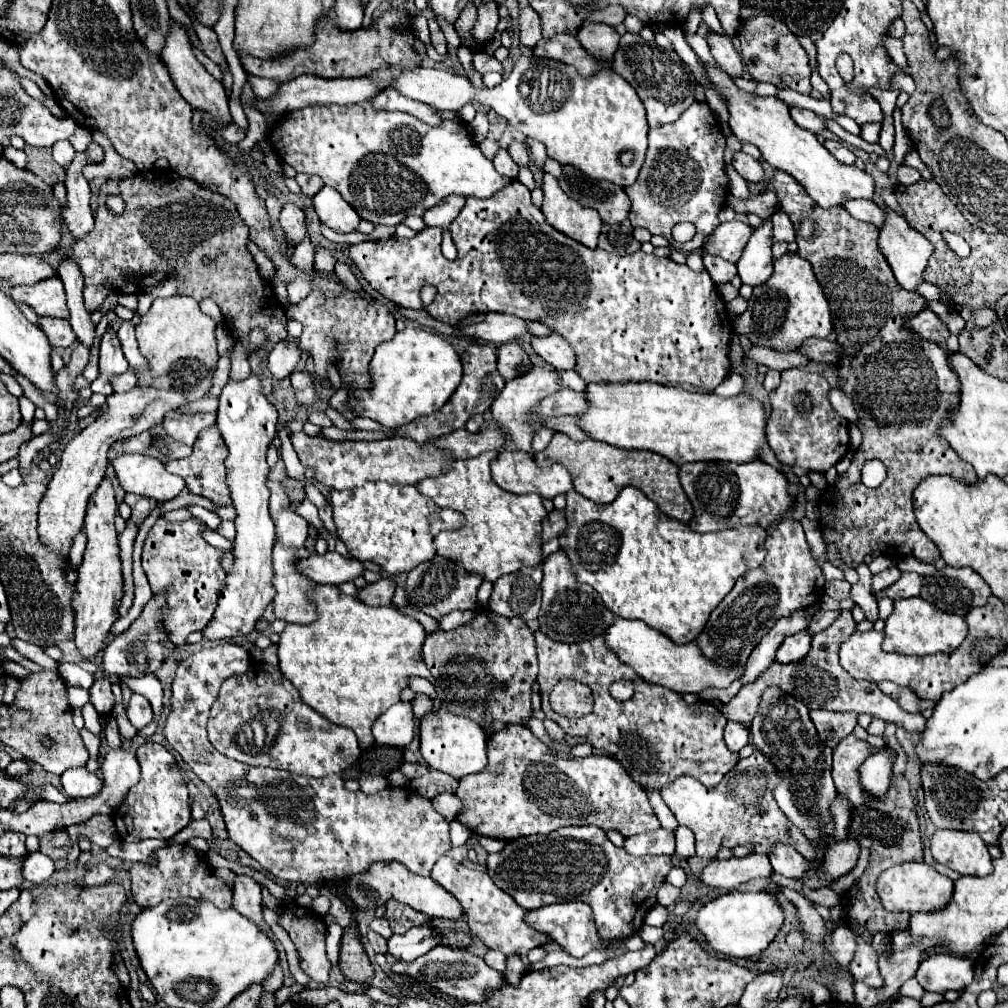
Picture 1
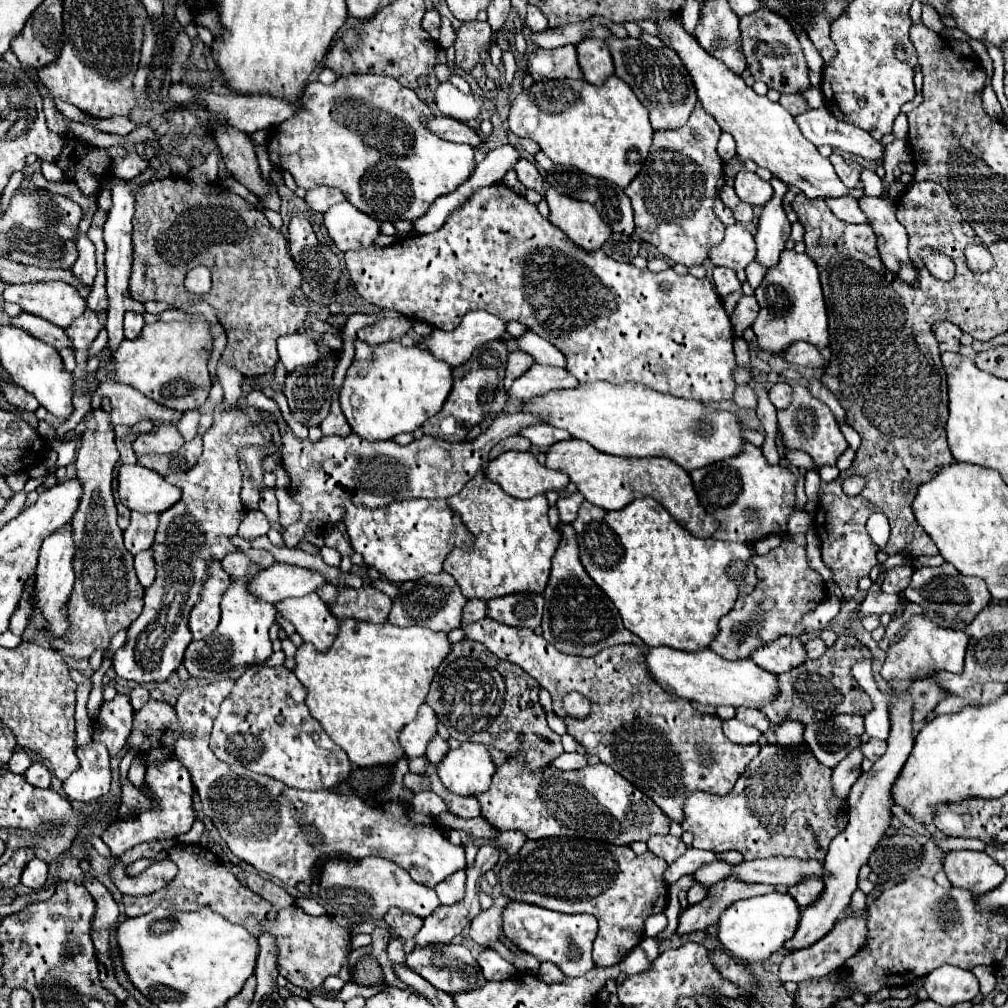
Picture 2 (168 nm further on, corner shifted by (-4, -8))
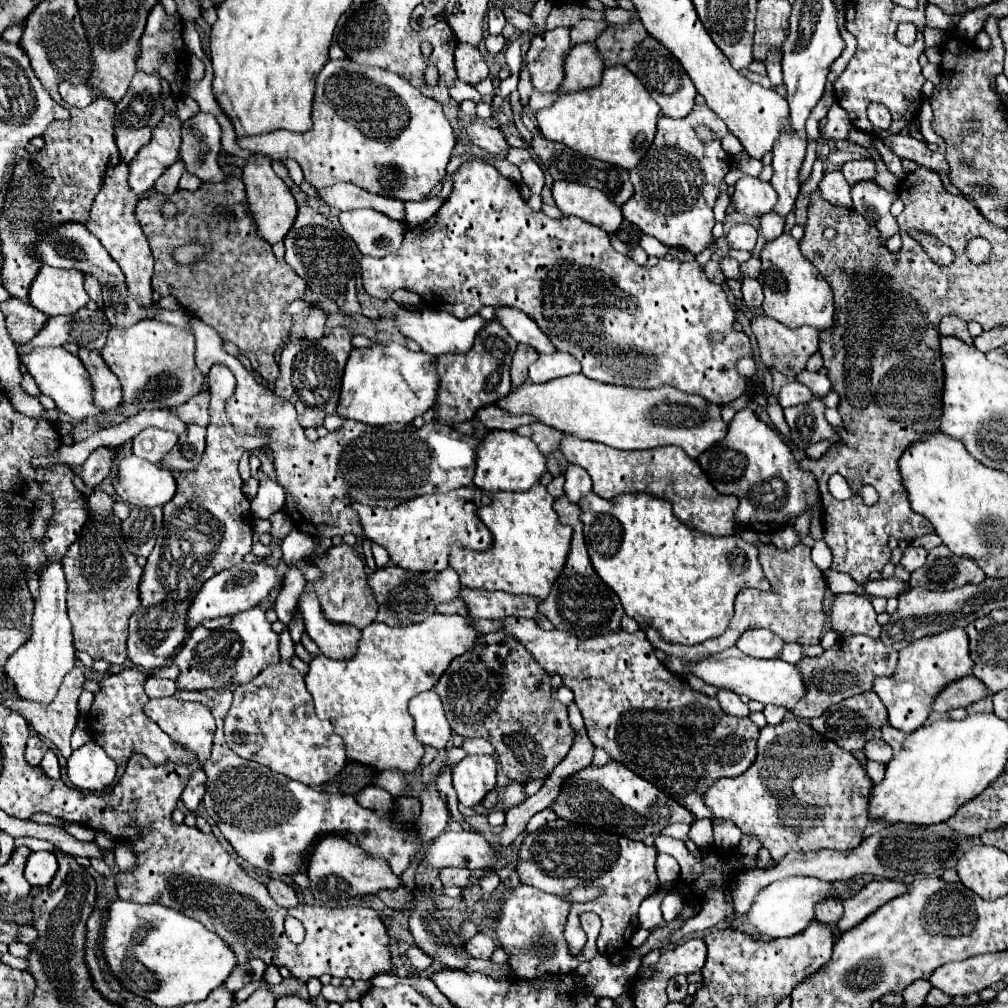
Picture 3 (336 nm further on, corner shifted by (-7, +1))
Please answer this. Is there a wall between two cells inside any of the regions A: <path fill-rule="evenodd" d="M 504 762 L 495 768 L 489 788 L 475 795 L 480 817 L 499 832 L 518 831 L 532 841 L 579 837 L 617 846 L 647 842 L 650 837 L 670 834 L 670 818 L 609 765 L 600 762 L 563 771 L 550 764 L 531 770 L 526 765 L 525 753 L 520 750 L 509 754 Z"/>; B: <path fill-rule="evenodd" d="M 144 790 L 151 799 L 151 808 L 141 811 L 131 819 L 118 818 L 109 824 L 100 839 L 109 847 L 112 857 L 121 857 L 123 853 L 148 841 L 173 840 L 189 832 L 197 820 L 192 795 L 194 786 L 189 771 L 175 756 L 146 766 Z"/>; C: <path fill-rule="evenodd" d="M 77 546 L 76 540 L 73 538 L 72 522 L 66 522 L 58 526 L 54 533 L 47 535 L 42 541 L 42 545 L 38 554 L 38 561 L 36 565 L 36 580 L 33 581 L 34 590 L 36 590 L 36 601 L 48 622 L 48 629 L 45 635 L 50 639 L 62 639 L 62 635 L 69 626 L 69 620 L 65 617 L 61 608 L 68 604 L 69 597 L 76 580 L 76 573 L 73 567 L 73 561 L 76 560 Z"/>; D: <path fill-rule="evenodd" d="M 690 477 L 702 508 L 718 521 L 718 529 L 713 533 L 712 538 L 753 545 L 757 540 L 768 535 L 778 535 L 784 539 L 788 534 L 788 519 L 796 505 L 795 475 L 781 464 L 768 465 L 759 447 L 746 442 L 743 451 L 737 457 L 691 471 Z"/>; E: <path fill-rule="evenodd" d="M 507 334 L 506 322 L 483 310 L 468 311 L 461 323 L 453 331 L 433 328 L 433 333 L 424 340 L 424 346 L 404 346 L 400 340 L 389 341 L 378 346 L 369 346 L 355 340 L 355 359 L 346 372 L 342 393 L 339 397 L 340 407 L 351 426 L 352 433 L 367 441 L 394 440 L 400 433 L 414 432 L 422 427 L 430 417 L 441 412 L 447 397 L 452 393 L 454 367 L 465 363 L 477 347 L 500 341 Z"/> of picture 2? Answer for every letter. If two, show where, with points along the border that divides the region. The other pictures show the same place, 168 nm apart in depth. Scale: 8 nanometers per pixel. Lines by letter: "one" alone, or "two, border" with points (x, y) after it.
A: one
B: one
C: one
D: one
E: two, border (423, 347), (426, 347), (437, 357), (443, 358), (454, 366)

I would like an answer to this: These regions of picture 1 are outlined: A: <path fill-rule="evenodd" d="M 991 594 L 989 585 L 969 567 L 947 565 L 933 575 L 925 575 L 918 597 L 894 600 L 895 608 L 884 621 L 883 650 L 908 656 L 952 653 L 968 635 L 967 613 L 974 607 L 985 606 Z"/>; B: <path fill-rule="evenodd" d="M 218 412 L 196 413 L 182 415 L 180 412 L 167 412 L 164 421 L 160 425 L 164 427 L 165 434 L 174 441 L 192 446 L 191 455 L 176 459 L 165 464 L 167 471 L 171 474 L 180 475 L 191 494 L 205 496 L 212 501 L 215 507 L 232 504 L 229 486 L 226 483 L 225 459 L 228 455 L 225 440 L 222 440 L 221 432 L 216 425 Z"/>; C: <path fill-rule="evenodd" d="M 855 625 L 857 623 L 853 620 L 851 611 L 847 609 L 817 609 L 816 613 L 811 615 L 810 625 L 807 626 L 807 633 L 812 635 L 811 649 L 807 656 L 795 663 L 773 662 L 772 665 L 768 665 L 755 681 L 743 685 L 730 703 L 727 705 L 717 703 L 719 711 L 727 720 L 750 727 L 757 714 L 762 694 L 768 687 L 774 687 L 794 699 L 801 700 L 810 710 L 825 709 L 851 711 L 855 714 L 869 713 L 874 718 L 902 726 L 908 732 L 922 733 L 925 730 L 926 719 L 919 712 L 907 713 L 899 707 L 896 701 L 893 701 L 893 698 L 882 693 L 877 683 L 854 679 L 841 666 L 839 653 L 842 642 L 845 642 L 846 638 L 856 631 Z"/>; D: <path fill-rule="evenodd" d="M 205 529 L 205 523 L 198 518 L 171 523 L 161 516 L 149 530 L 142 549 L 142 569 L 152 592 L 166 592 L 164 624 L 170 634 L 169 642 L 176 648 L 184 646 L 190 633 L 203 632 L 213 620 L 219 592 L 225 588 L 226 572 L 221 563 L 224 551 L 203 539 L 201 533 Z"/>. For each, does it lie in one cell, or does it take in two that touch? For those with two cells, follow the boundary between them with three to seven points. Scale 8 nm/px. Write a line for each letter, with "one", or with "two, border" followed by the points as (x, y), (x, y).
A: two, border (919, 596), (947, 613), (958, 614), (965, 618)
B: two, border (215, 424), (213, 423), (205, 427), (196, 436), (192, 446)
C: two, border (840, 610), (835, 620), (812, 636)
D: one

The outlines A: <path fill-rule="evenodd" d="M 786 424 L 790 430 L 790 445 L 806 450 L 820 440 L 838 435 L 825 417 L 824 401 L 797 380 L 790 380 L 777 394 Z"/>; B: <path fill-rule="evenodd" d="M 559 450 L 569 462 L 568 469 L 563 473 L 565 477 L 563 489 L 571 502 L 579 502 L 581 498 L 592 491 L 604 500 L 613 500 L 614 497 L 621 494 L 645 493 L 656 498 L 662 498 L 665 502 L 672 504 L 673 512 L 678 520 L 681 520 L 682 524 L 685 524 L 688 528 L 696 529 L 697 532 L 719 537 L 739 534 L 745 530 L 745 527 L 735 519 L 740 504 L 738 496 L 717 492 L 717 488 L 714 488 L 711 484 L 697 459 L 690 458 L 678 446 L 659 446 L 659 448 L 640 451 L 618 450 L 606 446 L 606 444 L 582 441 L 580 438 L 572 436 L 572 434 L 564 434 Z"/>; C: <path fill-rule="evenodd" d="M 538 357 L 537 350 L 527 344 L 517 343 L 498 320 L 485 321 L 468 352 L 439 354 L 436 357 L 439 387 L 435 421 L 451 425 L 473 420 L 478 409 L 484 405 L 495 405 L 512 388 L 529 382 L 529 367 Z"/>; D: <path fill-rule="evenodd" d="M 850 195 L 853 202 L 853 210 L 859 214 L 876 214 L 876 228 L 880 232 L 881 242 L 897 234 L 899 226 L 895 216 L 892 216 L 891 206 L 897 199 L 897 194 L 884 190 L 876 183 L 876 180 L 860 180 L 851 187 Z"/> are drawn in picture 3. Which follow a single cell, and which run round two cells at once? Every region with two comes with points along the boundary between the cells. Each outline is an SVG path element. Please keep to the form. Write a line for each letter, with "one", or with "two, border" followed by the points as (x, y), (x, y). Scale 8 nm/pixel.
A: two, border (813, 395), (806, 403), (799, 403), (783, 409)
B: two, border (569, 464), (575, 463), (587, 473), (593, 490)
C: two, border (517, 343), (510, 362), (510, 385), (512, 387)
D: one

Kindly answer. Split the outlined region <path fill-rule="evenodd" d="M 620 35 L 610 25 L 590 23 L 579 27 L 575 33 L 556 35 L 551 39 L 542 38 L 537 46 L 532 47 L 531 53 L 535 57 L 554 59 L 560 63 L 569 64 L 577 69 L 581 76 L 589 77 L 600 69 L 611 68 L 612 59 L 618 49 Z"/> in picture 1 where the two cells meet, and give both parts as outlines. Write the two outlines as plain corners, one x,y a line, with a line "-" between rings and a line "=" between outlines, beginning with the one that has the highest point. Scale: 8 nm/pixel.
590,23
579,27
575,36
581,47
599,63
612,62
620,40
618,31
613,27
603,23
=
560,33
551,39
542,38
538,41
537,46
532,47
531,53
535,57
554,59
554,61
569,64
584,77
589,77
600,69
612,66
610,62
599,63
597,59
589,55
577,41
575,33

